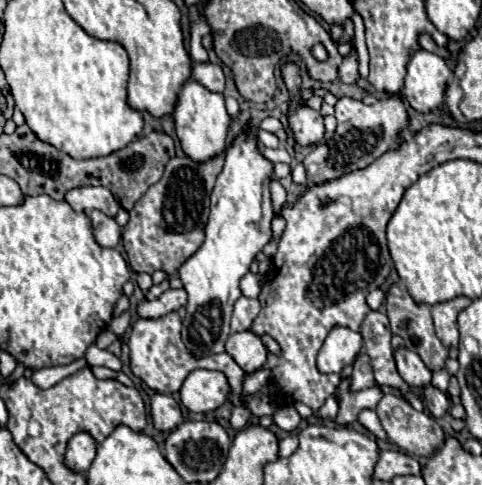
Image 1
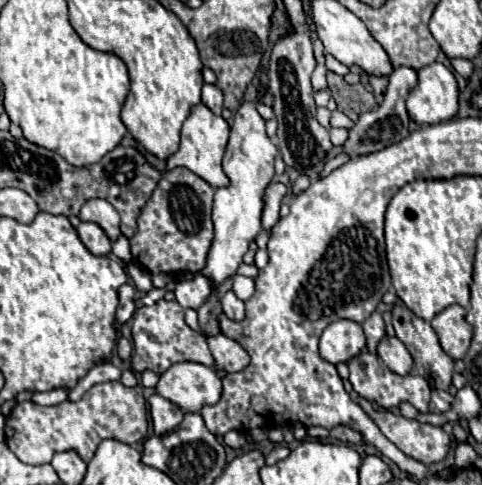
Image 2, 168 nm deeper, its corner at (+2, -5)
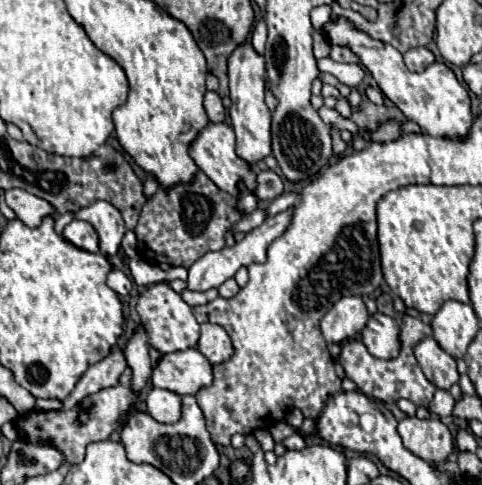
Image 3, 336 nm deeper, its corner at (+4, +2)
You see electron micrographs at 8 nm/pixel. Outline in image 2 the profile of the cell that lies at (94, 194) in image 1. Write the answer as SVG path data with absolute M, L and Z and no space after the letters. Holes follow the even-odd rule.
M90 199L80 209L80 221L92 221L104 229L110 241L120 237L120 215L118 211L104 199Z

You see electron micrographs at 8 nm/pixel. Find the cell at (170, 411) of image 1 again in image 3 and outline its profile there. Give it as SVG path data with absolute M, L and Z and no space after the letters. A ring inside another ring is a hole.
M152 388L148 398L146 398L146 408L148 414L158 420L158 422L178 422L180 420L180 396L176 396L174 392L168 390L160 390L160 388Z

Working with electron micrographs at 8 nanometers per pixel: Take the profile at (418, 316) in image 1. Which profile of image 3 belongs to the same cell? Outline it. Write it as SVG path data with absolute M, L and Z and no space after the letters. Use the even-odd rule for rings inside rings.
M426 336L414 346L414 356L424 372L424 376L436 386L448 390L452 384L458 382L456 360L446 354L432 336Z

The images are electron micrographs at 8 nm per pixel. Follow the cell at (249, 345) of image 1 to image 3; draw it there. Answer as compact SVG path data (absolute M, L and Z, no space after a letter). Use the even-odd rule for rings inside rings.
M202 324L200 326L198 350L208 358L210 364L222 364L234 354L230 336L218 324Z

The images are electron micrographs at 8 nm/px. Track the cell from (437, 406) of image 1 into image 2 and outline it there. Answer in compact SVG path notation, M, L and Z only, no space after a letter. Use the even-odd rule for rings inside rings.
M432 391L432 399L430 399L430 411L432 413L446 413L450 409L450 405L454 403L454 397L448 391Z

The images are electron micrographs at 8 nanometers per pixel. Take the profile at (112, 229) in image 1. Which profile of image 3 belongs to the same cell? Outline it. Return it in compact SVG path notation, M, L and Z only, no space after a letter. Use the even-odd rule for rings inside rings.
M74 218L74 220L64 228L62 236L64 236L68 242L72 242L74 246L84 248L84 250L88 250L88 252L98 252L98 250L100 250L96 230L94 230L88 222L84 222L84 220L76 220L76 218Z

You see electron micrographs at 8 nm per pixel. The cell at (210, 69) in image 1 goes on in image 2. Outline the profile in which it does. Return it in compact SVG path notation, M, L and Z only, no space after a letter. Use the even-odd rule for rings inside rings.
M204 85L202 87L202 103L214 113L220 115L222 113L222 91L216 85Z

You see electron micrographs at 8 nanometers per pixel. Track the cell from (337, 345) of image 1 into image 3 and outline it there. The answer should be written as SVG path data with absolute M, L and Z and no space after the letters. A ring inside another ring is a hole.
M350 296L344 300L338 300L330 312L322 318L320 328L326 342L332 344L344 344L352 338L356 338L368 322L368 312L360 296Z

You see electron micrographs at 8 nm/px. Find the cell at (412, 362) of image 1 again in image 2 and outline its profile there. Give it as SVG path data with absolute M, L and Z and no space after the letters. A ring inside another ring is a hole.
M382 337L378 343L378 357L382 359L382 363L392 369L398 375L406 375L410 373L414 361L408 353L408 349L404 347L404 343L398 337Z

